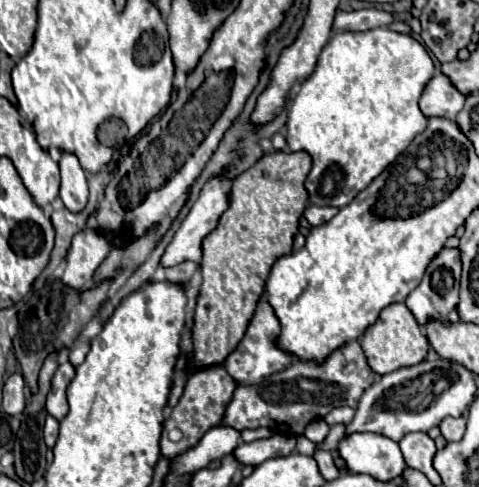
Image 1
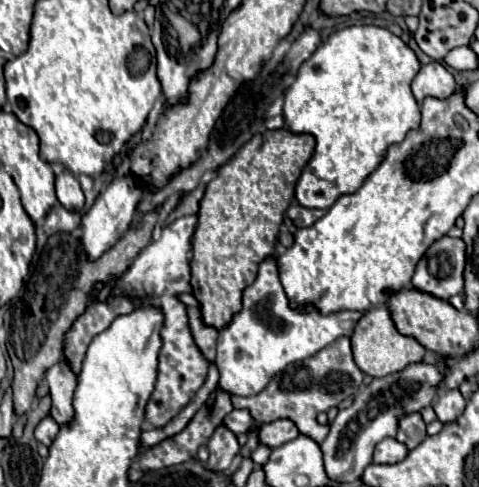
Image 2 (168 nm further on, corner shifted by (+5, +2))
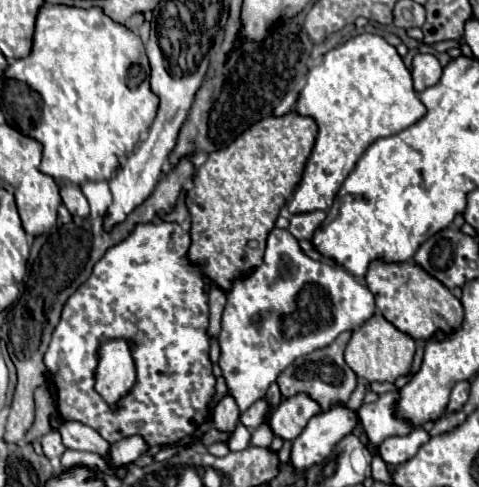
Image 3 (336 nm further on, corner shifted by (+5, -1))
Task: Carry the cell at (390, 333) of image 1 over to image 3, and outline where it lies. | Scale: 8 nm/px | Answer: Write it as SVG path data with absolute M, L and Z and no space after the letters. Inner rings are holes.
M375 314L359 330L353 332L345 348L345 362L359 378L365 378L367 382L395 382L399 376L405 376L409 372L413 354L415 354L415 340L397 330L383 316Z

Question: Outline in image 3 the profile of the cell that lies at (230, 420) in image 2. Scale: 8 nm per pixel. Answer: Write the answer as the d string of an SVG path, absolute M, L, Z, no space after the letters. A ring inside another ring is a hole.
M259 398L259 402L255 402L247 412L241 414L241 424L247 428L257 428L265 420L265 416L269 416L269 412L271 412L269 402L265 398Z

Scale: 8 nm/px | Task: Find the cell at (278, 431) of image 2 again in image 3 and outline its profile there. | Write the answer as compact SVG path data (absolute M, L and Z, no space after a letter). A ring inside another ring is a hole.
M295 394L291 398L281 400L277 410L269 418L269 426L275 436L283 440L295 440L307 422L321 412L321 406L307 394Z

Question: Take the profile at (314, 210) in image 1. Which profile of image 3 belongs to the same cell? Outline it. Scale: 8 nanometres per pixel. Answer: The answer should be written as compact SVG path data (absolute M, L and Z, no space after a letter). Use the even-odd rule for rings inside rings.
M307 212L307 214L295 214L291 216L289 232L297 240L311 240L317 226L325 220L325 212Z

